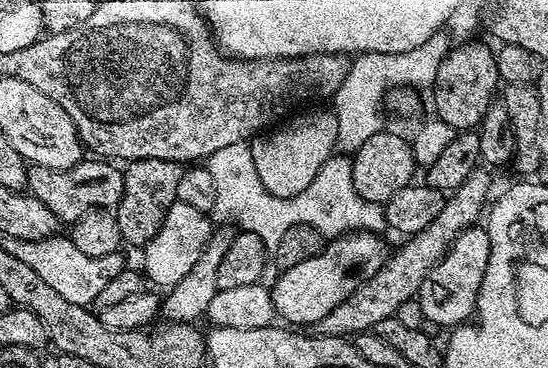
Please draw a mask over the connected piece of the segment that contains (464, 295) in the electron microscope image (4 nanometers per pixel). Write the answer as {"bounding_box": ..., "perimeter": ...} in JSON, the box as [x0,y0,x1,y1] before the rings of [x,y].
{"bounding_box":[417,227,491,330],"perimeter":[[[486,227],[466,228],[453,242],[453,246],[439,260],[425,278],[417,297],[424,321],[428,325],[440,324],[446,330],[454,330],[466,324],[475,315],[481,284],[485,278],[485,268],[489,266],[491,243]]]}

